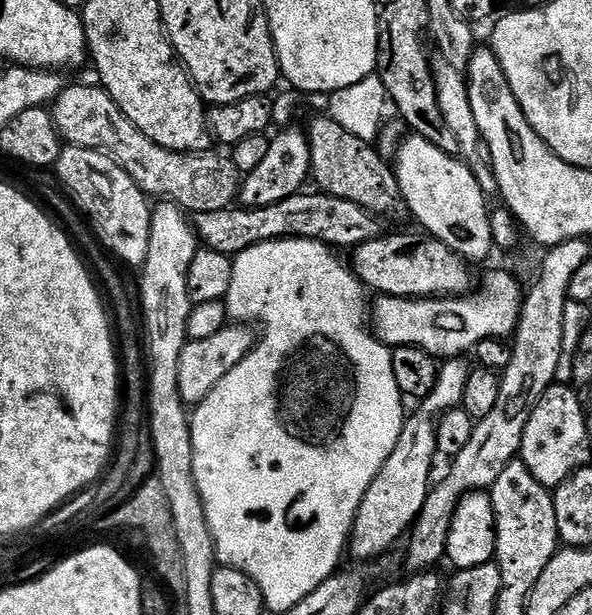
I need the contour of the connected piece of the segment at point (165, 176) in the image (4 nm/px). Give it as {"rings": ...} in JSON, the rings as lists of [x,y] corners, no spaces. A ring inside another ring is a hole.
{"rings":[[[70,85],[58,92],[52,102],[54,125],[63,142],[79,145],[85,149],[101,149],[122,168],[128,176],[142,189],[142,192],[154,199],[165,199],[180,206],[187,214],[211,213],[221,209],[231,208],[239,196],[240,174],[229,156],[207,151],[204,153],[177,153],[171,149],[160,147],[160,143],[152,143],[132,119],[128,119],[116,107],[113,99],[106,94],[106,90],[94,85]]]}

